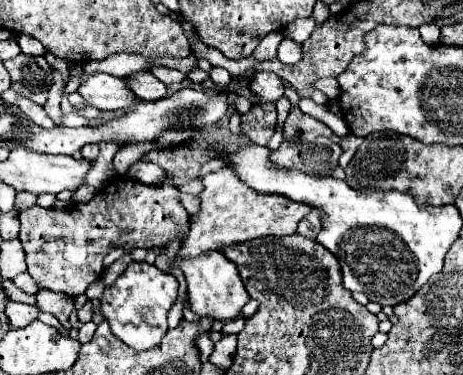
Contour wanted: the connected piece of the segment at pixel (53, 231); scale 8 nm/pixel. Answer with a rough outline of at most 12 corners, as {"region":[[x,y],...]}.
{"region":[[115,177],[71,211],[21,211],[39,287],[71,297],[123,247],[185,241],[179,189]]}

